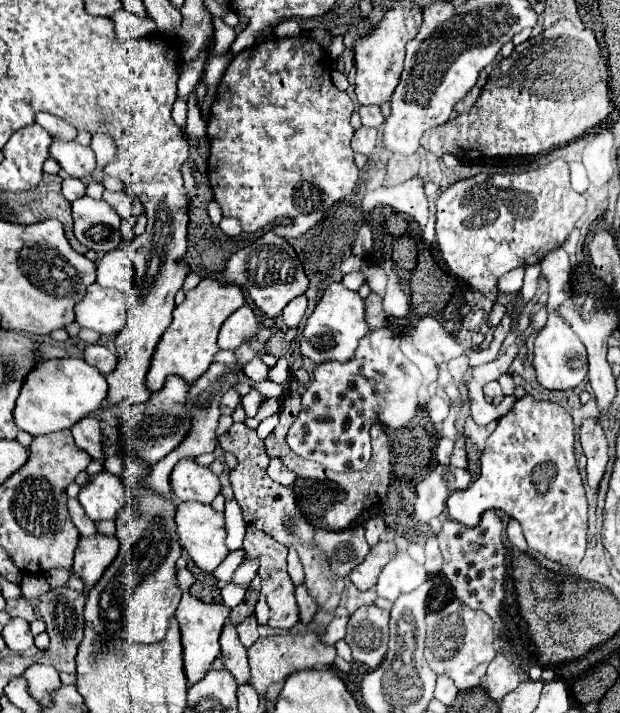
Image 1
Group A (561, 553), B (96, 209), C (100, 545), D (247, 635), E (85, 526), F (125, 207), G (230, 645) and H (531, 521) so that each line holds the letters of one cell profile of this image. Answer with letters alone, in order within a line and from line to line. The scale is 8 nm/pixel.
A H
B
C
D
E
F
G

